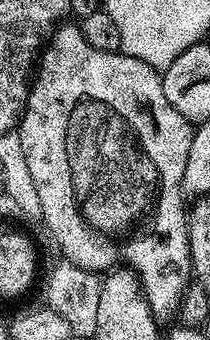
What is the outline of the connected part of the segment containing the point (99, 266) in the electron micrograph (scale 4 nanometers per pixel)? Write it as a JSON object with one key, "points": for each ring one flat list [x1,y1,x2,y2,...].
{"points":[[71,21,64,22,55,28,49,42,44,46,38,60,37,70,33,75,27,93,27,106,17,124,21,137,21,150,25,153,25,161,29,165,29,174,33,177,33,185,37,185,37,197,41,197,41,222,51,230,55,243,66,262,77,265,92,273,107,273,122,265,130,269,139,286,147,305,156,320,163,321,166,315,174,316,179,310,179,302,187,292,193,279,191,269,191,250,187,236,188,208,183,208,185,196,183,193,183,178,185,177,185,161,189,161,189,145,193,134,193,125,173,105,163,92,163,80,156,68,145,65,145,61,137,61,137,57,124,55,122,51,102,51,93,49,89,41,81,33,79,27]]}

